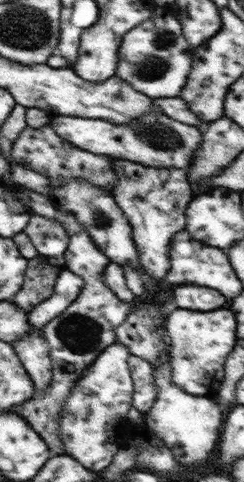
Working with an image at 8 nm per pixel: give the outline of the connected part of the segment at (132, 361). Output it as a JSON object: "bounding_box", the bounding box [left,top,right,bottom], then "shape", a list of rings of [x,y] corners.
{"bounding_box":[127,355,157,414],"shape":[[[133,355],[129,357],[127,364],[134,385],[132,407],[145,414],[157,399],[157,387],[153,377],[154,367],[151,363]]]}

